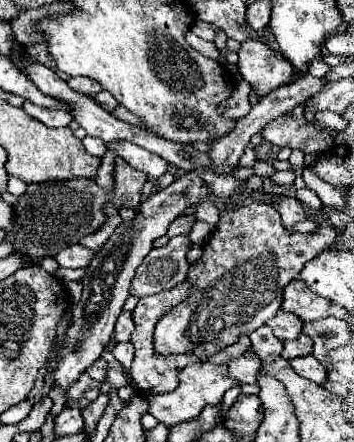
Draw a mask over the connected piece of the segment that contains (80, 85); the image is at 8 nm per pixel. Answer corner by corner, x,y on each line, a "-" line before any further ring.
71,77
69,81
67,81
67,85
71,87
71,89
75,89
75,91
79,91
79,93
85,93
85,95
97,95
103,87
101,87
101,83
99,81
95,81
95,79
89,79
89,77

